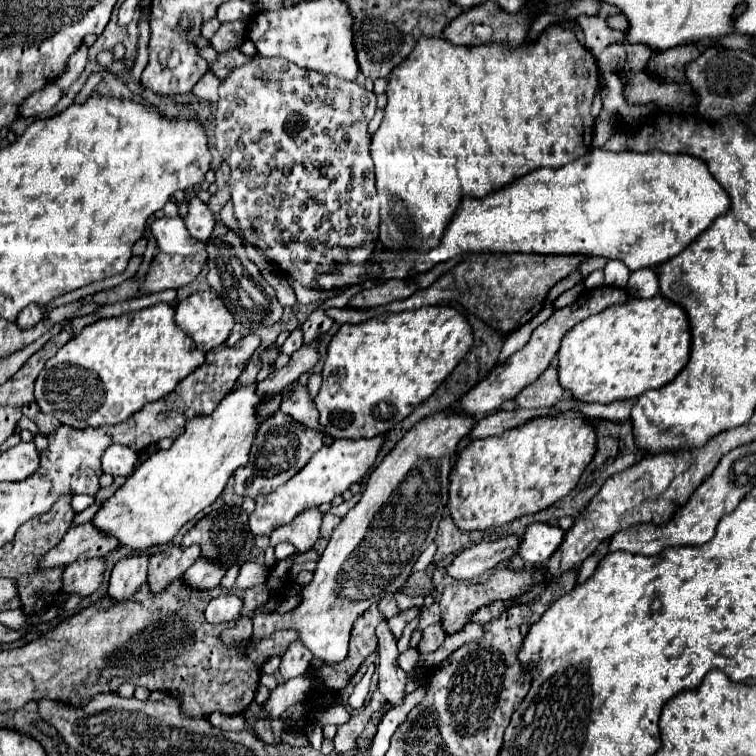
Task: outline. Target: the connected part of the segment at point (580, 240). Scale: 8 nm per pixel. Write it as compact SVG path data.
M591 149L585 153L581 159L571 161L559 169L535 169L533 173L527 173L525 177L519 177L515 183L509 183L509 187L499 189L497 193L489 193L489 197L475 199L475 197L463 197L461 205L457 207L451 223L447 225L443 239L441 239L441 249L451 249L459 253L537 253L537 255L585 255L585 257L605 257L605 259L619 259L623 261L631 271L645 269L651 265L665 263L669 257L675 257L681 253L699 233L703 233L711 223L713 217L723 215L729 209L729 197L727 193L719 187L719 183L713 179L705 163L701 163L697 157L691 155L669 155L661 151L649 151L649 153L635 153L635 151L619 151L619 153L609 153L605 149Z

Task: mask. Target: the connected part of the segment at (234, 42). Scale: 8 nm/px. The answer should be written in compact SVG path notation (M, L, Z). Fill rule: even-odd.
M241 19L241 21L233 21L233 23L223 23L219 27L219 31L209 39L211 47L215 51L219 51L219 53L239 47L239 43L247 37L247 21L249 19Z

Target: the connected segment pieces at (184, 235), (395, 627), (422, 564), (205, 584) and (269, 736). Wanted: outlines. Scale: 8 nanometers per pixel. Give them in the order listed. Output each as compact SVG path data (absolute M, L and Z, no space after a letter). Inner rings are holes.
M161 217L153 223L151 227L153 237L157 241L157 247L163 253L179 253L179 255L193 255L197 251L203 251L205 245L211 241L211 237L207 241L197 241L195 237L189 235L185 223L181 217Z
M413 607L411 609L401 611L398 615L395 615L395 617L391 617L391 619L387 619L387 621L389 621L389 629L391 629L393 637L397 637L397 639L399 639L406 625L410 623L419 613L419 608Z
M432 542L429 547L419 556L417 559L412 574L414 574L416 571L421 571L425 569L433 560L433 557L437 550L437 544L435 542Z
M199 557L187 571L185 571L185 581L191 587L197 589L213 589L221 583L223 575L227 569L221 569L221 565L213 565L213 561L205 561L205 557Z
M257 717L255 723L253 723L253 731L255 731L255 735L257 735L263 743L273 745L273 747L279 747L279 743L275 741L275 737L273 737L273 733L271 733L271 723L269 723L269 719Z

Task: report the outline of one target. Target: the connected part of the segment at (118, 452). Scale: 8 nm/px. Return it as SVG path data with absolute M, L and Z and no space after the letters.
M111 445L101 457L101 469L109 475L127 475L133 469L137 453L125 445Z

